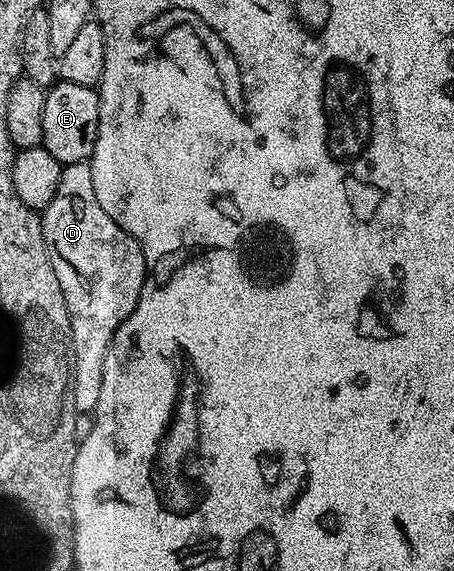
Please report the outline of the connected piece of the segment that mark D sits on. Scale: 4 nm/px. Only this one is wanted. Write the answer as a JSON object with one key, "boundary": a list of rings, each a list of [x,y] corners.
{"boundary":[[[80,162],[64,167],[61,172],[61,183],[57,189],[55,200],[40,211],[43,224],[43,236],[51,256],[51,264],[55,268],[55,276],[59,280],[59,288],[63,288],[63,296],[67,300],[67,312],[71,316],[71,332],[73,333],[73,391],[75,392],[75,408],[82,414],[92,415],[99,404],[99,392],[103,389],[103,360],[107,360],[107,352],[119,324],[135,312],[141,290],[145,287],[145,257],[143,248],[127,233],[107,212],[103,212],[103,204],[95,197],[95,176],[91,176],[89,162]]]}

